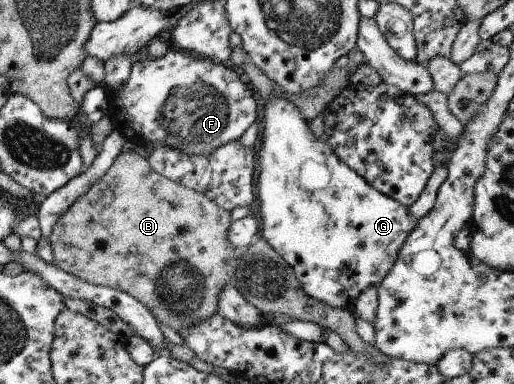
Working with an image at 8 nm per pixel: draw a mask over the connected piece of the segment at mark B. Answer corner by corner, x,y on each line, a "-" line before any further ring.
134,150
124,151
116,158
112,167
104,174
99,182
96,182
92,187
83,195
80,196
58,219
53,226
52,233
49,235
49,242
54,256
53,261
62,271
76,276
82,281
88,282
95,286
112,286
113,288
121,289
127,294
130,294
134,299
143,303
148,309
151,310
153,316
158,322
165,323
176,331
176,336
183,332
186,328
191,328
196,320
203,320
209,318
219,311
217,301
219,300
219,293
221,289
230,281
234,281
230,269
226,267
226,263
233,265
235,268
236,263
239,261
240,252
233,247
228,241
227,231
232,223
231,212
223,210
216,202
208,199
203,193
196,190
187,188
180,185
175,181
170,181
167,177
156,173
148,163
148,160
134,152

